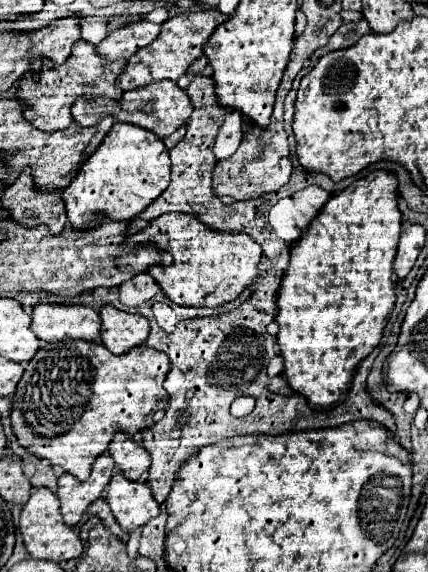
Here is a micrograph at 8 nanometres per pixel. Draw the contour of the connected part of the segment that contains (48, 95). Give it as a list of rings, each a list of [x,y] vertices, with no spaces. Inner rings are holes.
[[[78,40],[70,58],[60,68],[42,68],[40,72],[30,72],[28,76],[22,76],[18,82],[18,98],[28,102],[28,108],[24,112],[24,118],[34,124],[38,130],[64,130],[68,124],[72,124],[70,108],[78,96],[104,96],[104,98],[116,98],[120,100],[122,90],[116,84],[118,74],[124,70],[126,60],[104,60],[96,52],[96,46]]]

